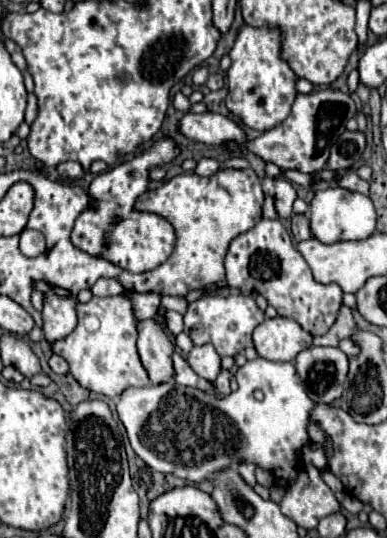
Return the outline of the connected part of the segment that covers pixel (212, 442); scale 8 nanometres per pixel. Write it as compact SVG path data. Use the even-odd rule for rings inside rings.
M257 357L253 361L247 361L237 371L237 391L231 391L229 395L211 395L207 391L195 389L195 387L181 387L175 381L161 383L161 385L149 385L149 387L131 387L123 391L123 395L117 401L117 413L123 421L133 451L155 471L177 475L191 483L201 483L215 473L237 467L241 463L253 463L255 467L261 467L269 473L273 473L275 483L287 487L295 483L299 471L301 471L301 447L309 443L309 421L311 411L315 403L305 393L297 369L291 361L287 363L275 363L263 357ZM255 391L263 393L263 399L255 399Z

